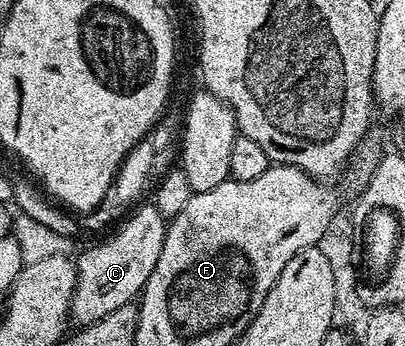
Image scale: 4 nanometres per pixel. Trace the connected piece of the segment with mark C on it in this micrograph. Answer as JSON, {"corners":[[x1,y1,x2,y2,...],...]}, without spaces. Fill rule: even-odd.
{"corners":[[153,202,135,212,113,232,118,231,110,240,91,245,81,257,76,257,77,285,69,307,74,325,93,324,111,314,111,310,134,303,145,291,147,278,151,278,151,270,155,270,155,262,159,262,159,250,163,250,167,220]]}

